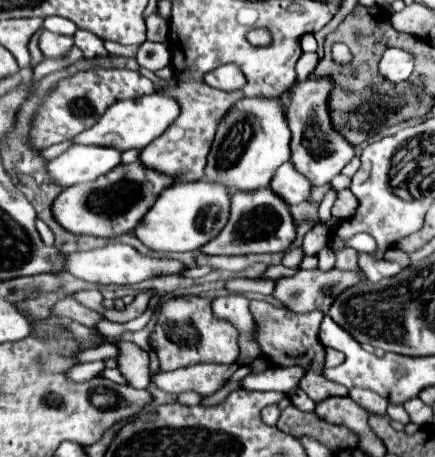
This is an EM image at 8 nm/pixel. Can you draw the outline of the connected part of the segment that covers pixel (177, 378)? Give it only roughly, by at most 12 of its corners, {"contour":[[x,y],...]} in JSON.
{"contour":[[194,364],[158,372],[152,382],[174,394],[210,396],[238,364]]}

